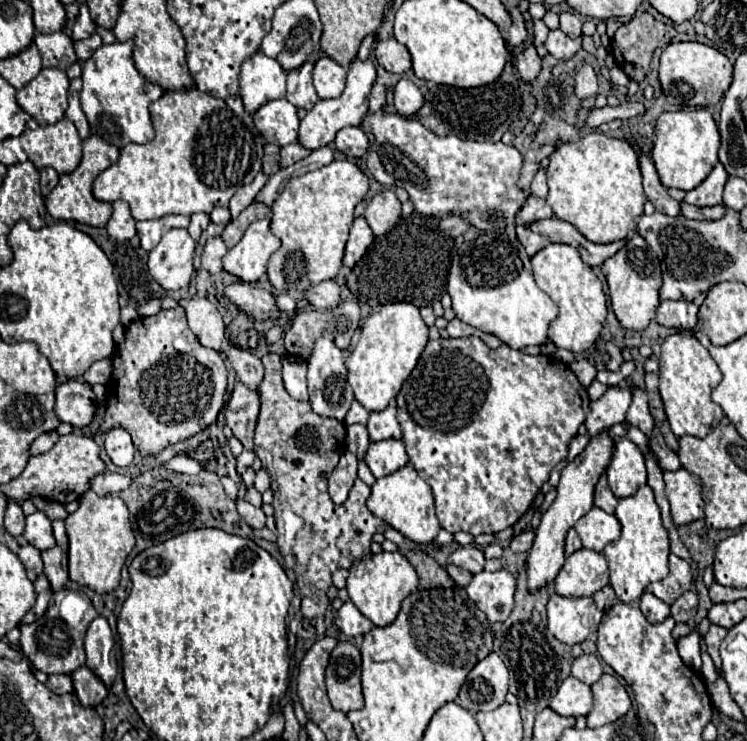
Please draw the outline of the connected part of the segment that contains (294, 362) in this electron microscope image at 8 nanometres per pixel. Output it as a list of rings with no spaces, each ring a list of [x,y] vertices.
[[[283,355],[281,363],[283,363],[285,389],[289,391],[291,397],[305,401],[307,399],[307,379],[305,379],[307,363],[299,357],[289,357],[289,355]]]

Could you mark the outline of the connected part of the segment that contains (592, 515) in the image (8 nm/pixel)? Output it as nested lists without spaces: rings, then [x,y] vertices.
[[[593,507],[585,517],[581,517],[575,529],[583,541],[583,547],[593,549],[597,553],[601,553],[607,543],[617,541],[621,535],[621,525],[617,517],[605,513],[599,507]]]

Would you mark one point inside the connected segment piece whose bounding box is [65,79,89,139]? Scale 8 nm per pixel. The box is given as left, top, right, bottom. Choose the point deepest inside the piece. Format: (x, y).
(73, 112)

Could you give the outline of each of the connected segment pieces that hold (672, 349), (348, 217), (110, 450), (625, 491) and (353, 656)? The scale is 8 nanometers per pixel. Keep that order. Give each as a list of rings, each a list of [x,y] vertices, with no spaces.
[[[673,333],[663,341],[659,359],[659,393],[675,437],[705,437],[721,421],[723,409],[711,401],[711,389],[719,381],[721,371],[697,337]]]
[[[333,161],[321,169],[309,171],[301,177],[293,177],[279,199],[271,207],[271,231],[281,239],[281,247],[271,255],[267,275],[277,291],[303,291],[309,285],[317,285],[325,279],[335,279],[341,269],[345,241],[349,237],[349,225],[353,225],[353,209],[365,199],[369,191],[367,175],[351,161]]]
[[[111,429],[105,433],[105,451],[117,467],[127,467],[133,461],[133,441],[125,429]]]
[[[615,439],[613,455],[607,465],[607,479],[615,497],[629,497],[647,483],[645,457],[631,439]]]
[[[337,643],[329,659],[325,685],[333,709],[343,713],[363,709],[365,703],[361,693],[361,655],[355,645]]]

